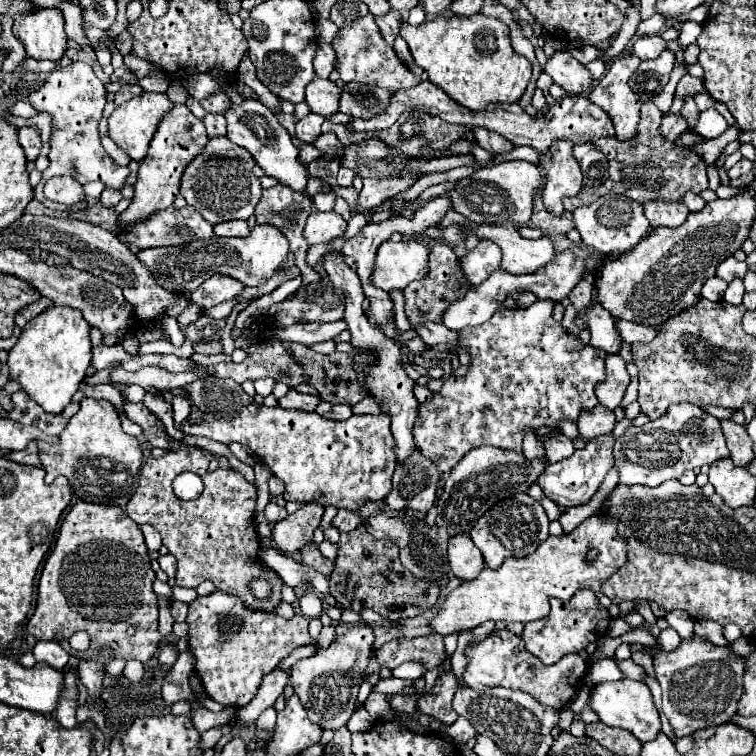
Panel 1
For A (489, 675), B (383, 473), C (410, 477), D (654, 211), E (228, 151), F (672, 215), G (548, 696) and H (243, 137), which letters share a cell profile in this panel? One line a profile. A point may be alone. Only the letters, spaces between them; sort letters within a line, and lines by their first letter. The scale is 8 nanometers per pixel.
A G
B
C
D F
E
H

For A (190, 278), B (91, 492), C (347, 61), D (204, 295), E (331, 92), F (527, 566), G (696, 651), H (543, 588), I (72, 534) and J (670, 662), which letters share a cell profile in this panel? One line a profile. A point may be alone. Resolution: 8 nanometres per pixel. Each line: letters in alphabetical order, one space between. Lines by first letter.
A
B
C
D
E
F H
G J
I

